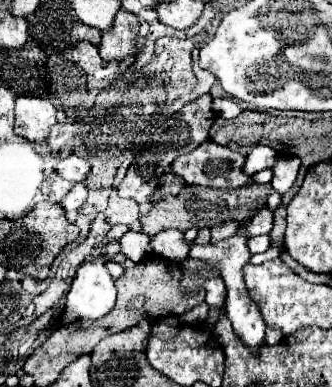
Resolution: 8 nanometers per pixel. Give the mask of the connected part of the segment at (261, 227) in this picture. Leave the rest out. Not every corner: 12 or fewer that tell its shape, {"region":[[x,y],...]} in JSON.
{"region":[[267,206],[249,222],[249,236],[269,234],[273,210]]}

